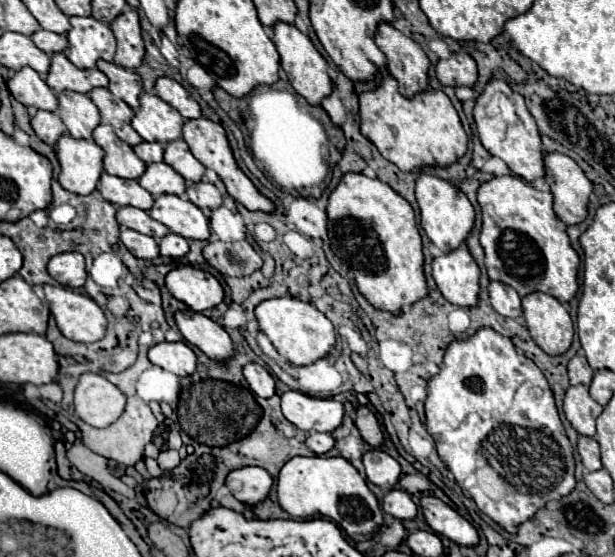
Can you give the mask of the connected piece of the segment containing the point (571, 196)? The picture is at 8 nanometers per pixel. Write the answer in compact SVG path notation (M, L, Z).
M544 153L544 181L554 195L554 213L566 225L584 221L592 195L592 181L576 165L574 159L562 153Z

